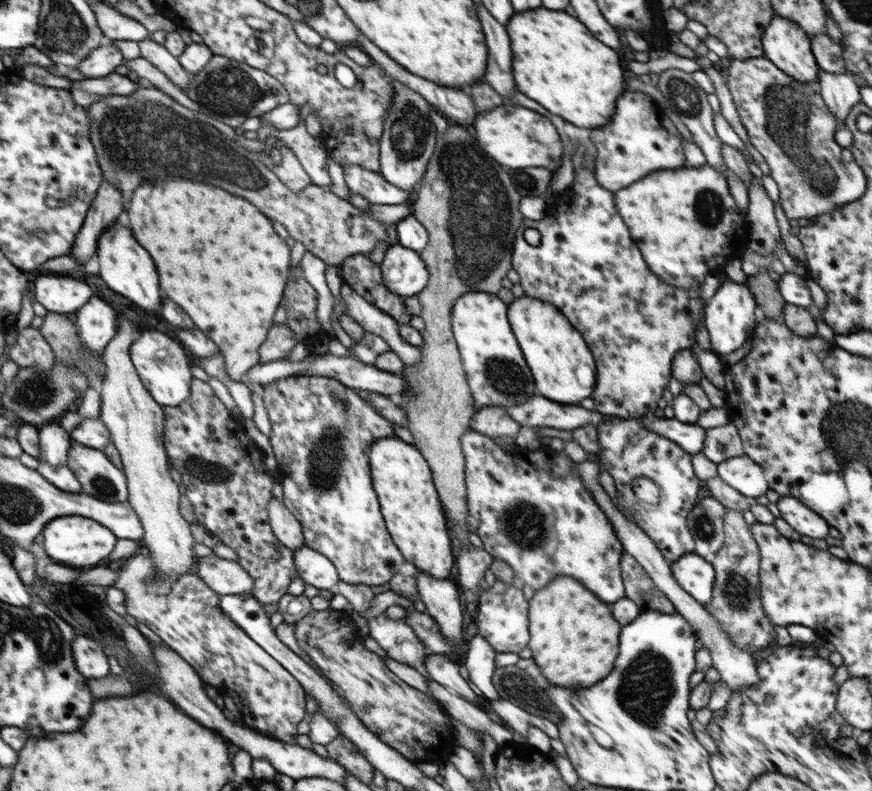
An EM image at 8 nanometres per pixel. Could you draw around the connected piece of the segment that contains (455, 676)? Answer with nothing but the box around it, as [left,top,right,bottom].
[423,652,481,704]

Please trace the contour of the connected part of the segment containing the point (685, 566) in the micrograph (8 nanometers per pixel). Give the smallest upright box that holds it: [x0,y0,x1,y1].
[671,553,715,604]

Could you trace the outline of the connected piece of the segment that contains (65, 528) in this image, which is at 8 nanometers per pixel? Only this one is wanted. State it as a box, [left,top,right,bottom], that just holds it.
[44,516,116,568]

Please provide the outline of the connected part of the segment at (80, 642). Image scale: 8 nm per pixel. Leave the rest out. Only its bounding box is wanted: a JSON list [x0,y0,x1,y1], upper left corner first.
[75,636,108,680]

